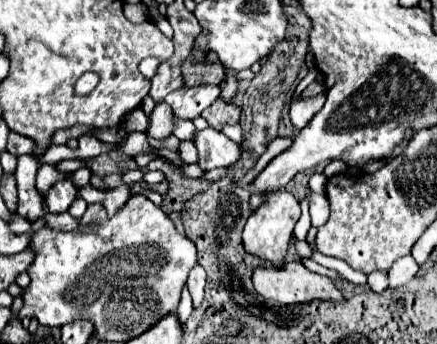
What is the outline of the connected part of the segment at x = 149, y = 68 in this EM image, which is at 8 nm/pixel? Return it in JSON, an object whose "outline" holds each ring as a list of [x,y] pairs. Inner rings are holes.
{"outline":[[[148,57],[140,62],[138,69],[145,78],[151,80],[161,62],[159,58]]]}

